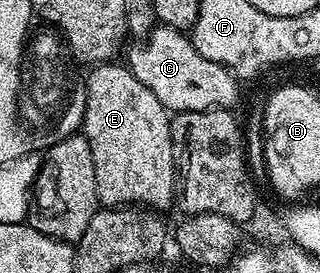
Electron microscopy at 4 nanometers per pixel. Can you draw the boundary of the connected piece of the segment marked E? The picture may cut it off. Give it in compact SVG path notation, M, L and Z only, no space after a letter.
M97 64L89 78L84 79L85 127L83 133L91 144L91 160L95 164L97 200L105 208L152 208L165 212L175 202L175 183L179 174L175 169L175 147L171 129L171 114L165 105L129 71L128 65Z

